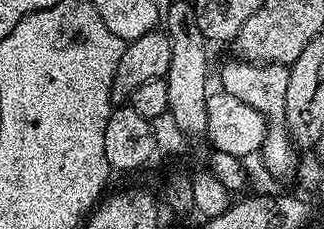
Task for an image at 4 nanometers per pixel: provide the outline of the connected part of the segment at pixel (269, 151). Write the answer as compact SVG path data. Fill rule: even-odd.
M233 60L228 62L220 70L220 82L223 93L230 96L238 96L242 104L248 104L264 116L267 123L264 144L258 153L273 179L288 178L296 170L296 154L298 147L292 143L286 128L286 88L288 87L289 67L282 63L270 63L268 65L253 64L247 61Z

